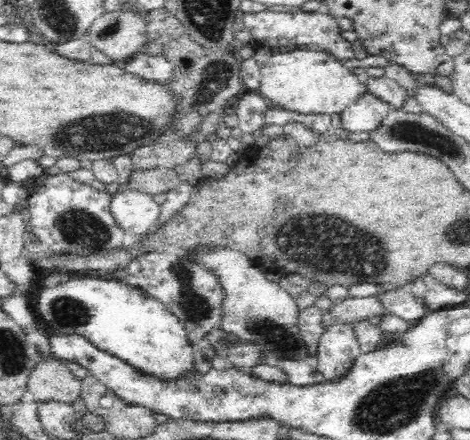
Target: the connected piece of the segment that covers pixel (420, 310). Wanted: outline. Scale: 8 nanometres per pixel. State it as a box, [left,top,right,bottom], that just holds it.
[375,284,429,322]

